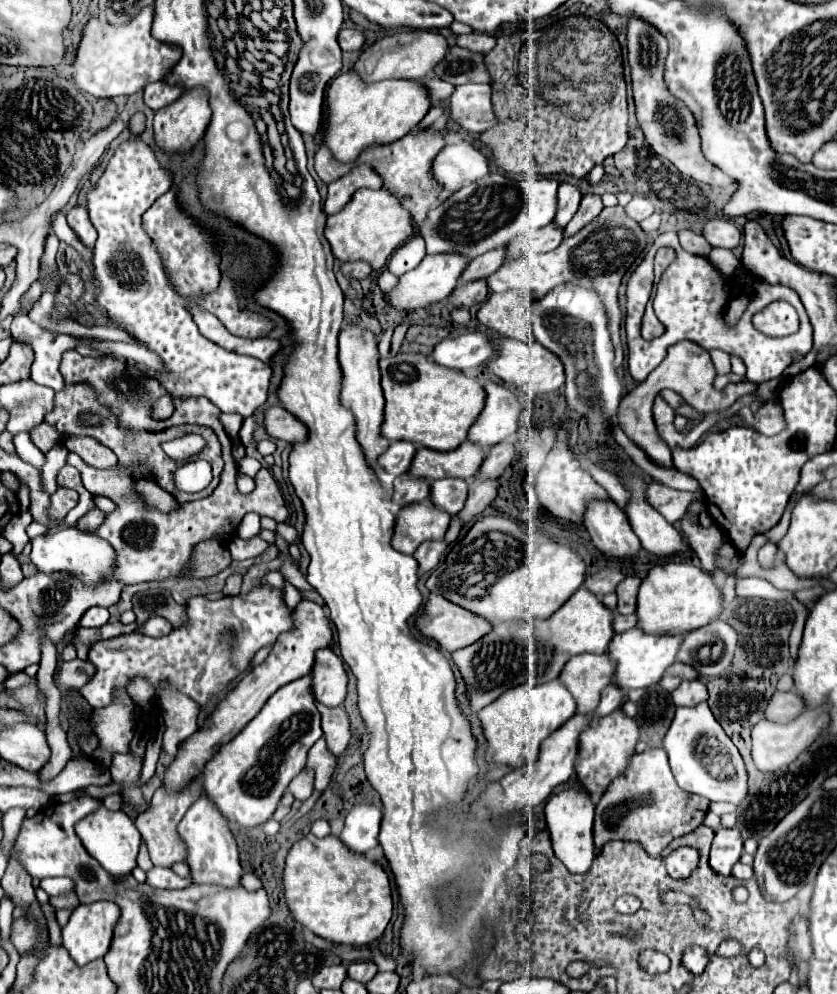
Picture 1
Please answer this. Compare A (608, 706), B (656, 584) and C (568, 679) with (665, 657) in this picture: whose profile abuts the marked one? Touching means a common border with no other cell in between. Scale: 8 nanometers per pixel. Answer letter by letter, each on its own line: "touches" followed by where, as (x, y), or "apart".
A: touches (619, 687)
B: touches (657, 634)
C: touches (614, 664)

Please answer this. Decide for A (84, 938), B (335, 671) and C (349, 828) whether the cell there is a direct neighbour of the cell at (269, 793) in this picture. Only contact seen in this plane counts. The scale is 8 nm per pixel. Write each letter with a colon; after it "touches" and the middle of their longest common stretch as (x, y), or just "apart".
A: apart
B: touches (311, 688)
C: apart

